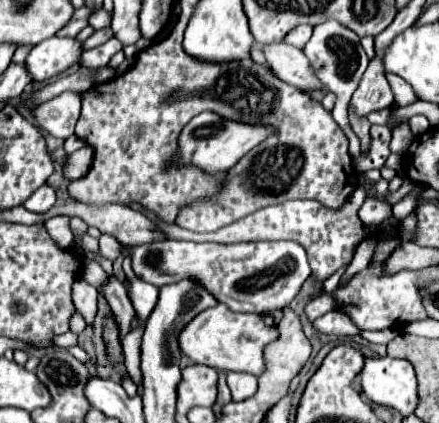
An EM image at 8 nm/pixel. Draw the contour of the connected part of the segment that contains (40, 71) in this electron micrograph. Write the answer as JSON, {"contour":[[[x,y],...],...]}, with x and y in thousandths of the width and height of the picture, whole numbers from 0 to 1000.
{"contour":[[[116,87],[71,116],[57,139],[75,191],[112,191],[116,182],[153,168],[162,154],[180,154],[189,130],[189,102],[171,87]]]}

